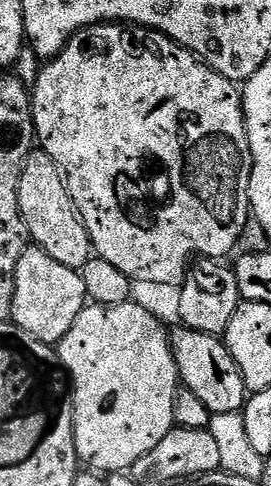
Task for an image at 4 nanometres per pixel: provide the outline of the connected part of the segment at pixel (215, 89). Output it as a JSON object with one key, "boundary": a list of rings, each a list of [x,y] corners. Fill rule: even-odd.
{"boundary":[[[121,21],[117,23],[98,23],[94,27],[85,27],[84,30],[78,31],[69,39],[60,54],[54,56],[43,66],[38,79],[32,85],[32,110],[34,112],[34,133],[37,142],[40,144],[41,150],[46,151],[48,157],[52,157],[52,161],[56,161],[56,165],[62,170],[62,175],[66,179],[66,188],[72,197],[74,207],[78,210],[78,216],[82,218],[82,224],[86,226],[86,232],[90,234],[90,246],[97,258],[108,261],[108,265],[116,265],[116,269],[120,269],[120,273],[124,273],[132,281],[156,281],[157,284],[181,285],[186,281],[188,264],[191,262],[190,254],[193,251],[198,254],[198,257],[222,261],[227,258],[225,255],[229,251],[233,252],[237,248],[240,233],[244,230],[246,222],[252,217],[250,209],[250,146],[248,145],[244,113],[242,112],[242,93],[239,84],[213,71],[207,63],[202,62],[197,55],[194,55],[188,49],[181,47],[176,40],[168,38],[159,31],[153,31],[151,27],[139,27]],[[150,191],[158,191],[159,197],[166,200],[163,203],[154,203],[150,207]]]}

